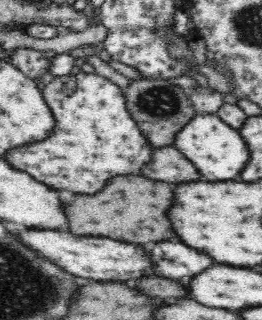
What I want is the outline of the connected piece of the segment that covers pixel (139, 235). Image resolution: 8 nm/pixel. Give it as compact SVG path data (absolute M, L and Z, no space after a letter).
M117 177L117 181L113 181L105 193L77 195L75 201L69 203L69 217L73 217L73 233L81 235L103 235L137 243L177 243L179 235L169 219L169 209L173 203L175 191L165 181L151 181L145 177Z

